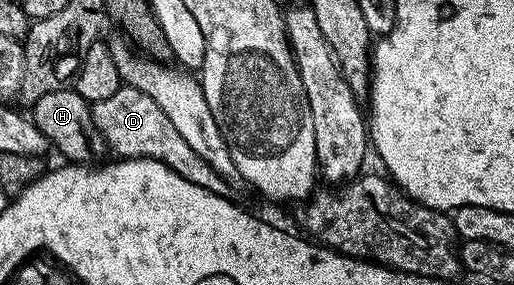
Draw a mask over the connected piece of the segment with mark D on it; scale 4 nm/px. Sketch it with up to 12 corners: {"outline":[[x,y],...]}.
{"outline":[[122,85],[92,103],[118,158],[156,159],[218,195],[228,180],[201,161],[161,105]]}

